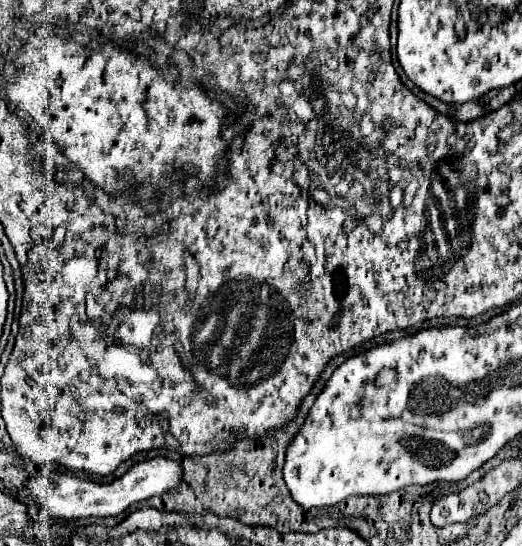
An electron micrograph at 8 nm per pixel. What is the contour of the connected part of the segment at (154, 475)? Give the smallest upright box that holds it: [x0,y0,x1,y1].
[28,458,182,520]

